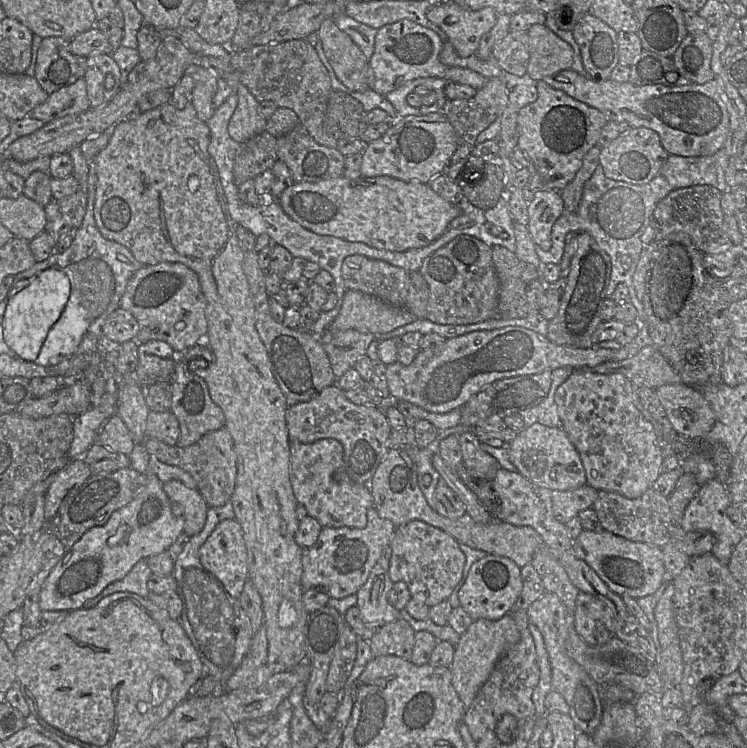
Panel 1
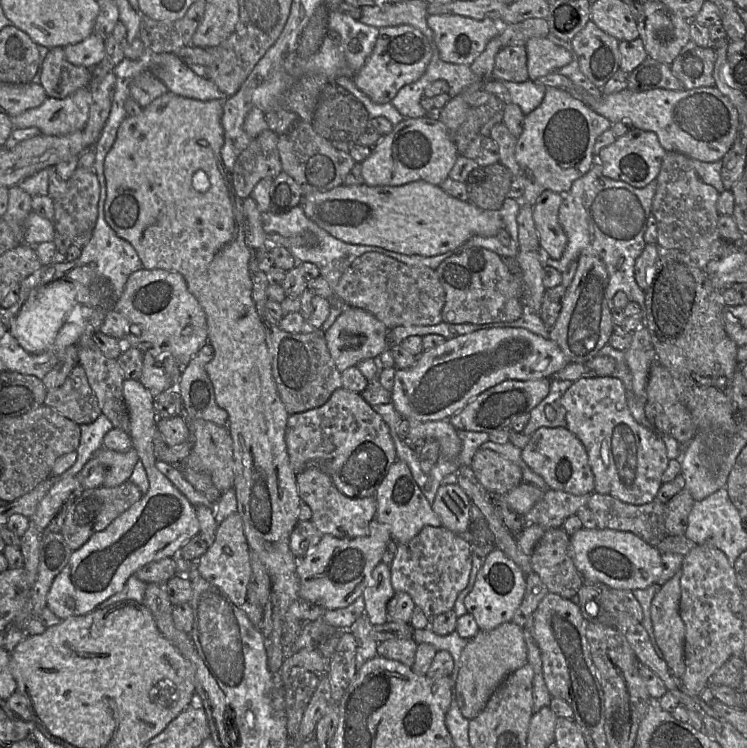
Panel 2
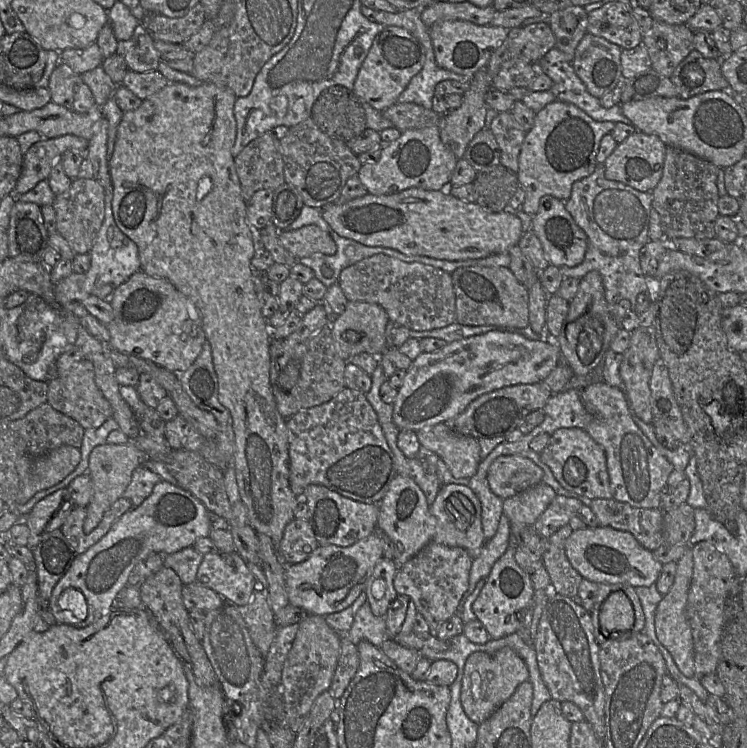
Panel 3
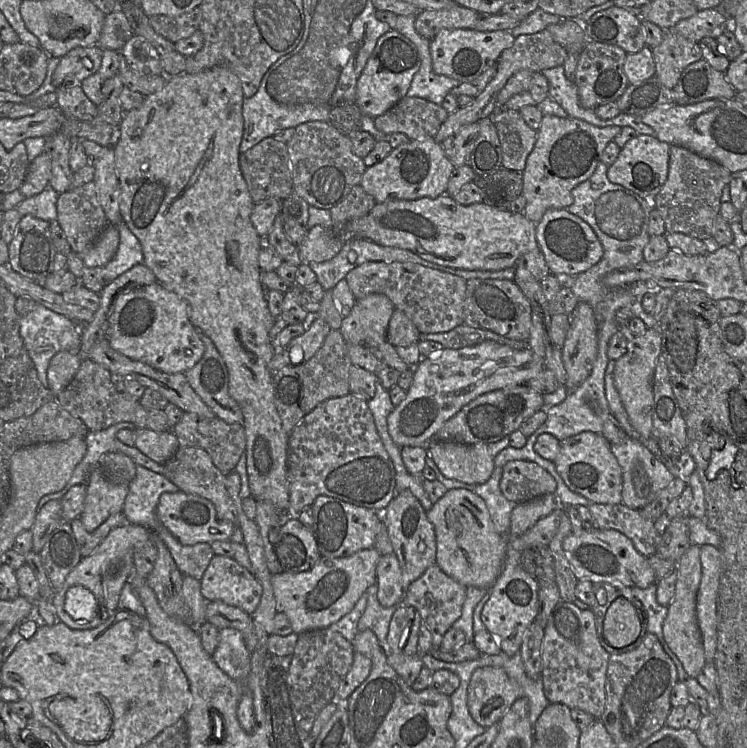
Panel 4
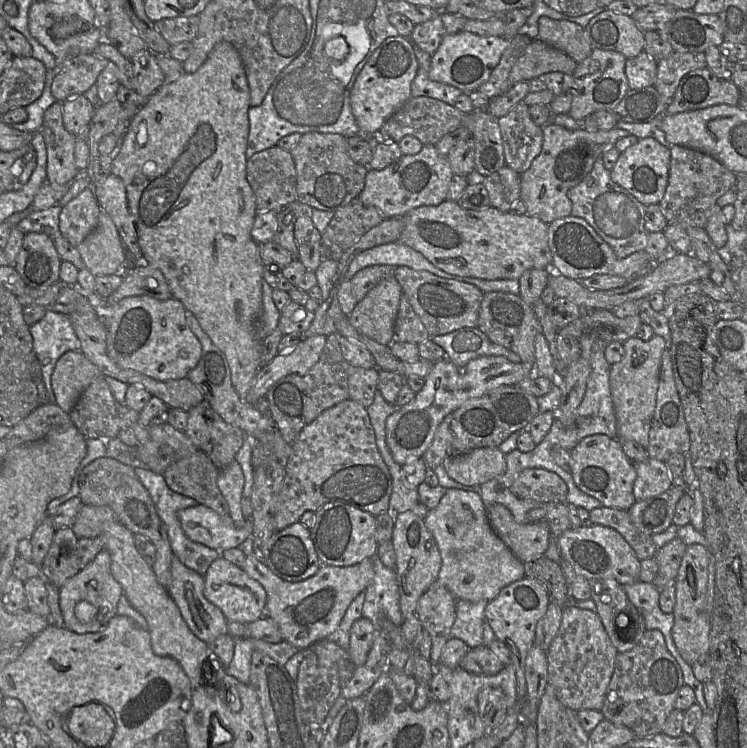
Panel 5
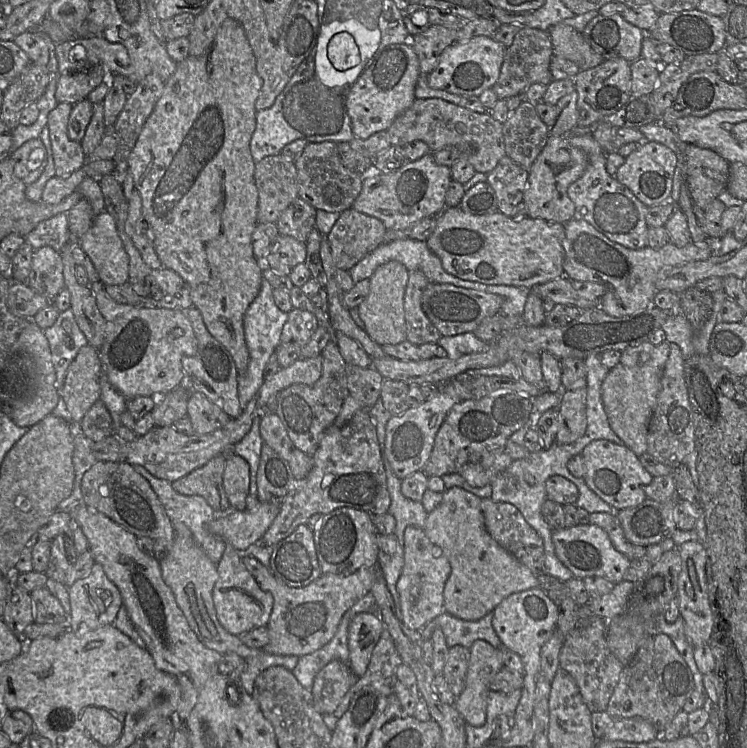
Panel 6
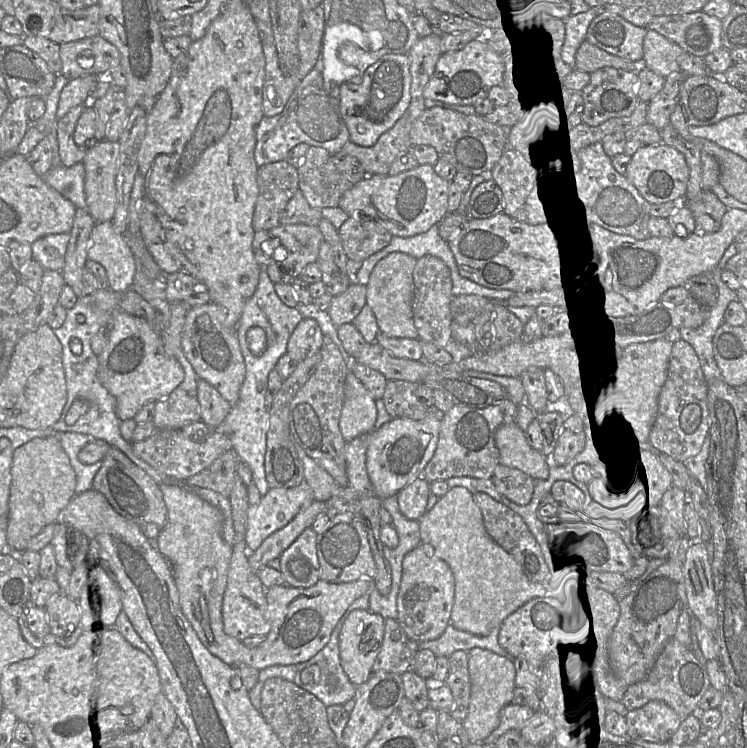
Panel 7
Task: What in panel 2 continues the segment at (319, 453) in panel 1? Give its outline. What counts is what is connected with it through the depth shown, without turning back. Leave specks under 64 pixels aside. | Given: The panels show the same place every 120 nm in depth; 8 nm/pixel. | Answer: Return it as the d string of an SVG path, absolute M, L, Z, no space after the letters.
M309 467L296 474L296 484L300 499L311 509L312 523L322 535L351 539L368 534L369 523L376 517L375 497L350 498L344 495L318 467Z

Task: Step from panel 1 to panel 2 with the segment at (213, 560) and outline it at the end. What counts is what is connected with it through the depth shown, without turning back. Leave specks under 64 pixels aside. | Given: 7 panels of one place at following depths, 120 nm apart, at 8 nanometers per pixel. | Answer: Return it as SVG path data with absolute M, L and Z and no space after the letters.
M237 512L218 525L207 551L196 561L196 569L204 579L227 594L234 604L242 606L247 602L247 587L251 577L251 550L244 534L242 518Z

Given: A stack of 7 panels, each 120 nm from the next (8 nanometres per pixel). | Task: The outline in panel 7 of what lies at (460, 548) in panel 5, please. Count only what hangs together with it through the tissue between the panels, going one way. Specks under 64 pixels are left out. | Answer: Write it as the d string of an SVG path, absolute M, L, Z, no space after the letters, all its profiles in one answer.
M457 486L454 488L449 489L449 491L442 496L436 505L430 510L427 511L423 517L419 520L420 525L420 539L421 544L425 545L425 553L428 556L436 556L437 558L443 560L448 564L450 567L453 577L454 577L454 602L451 611L450 623L457 629L469 632L471 634L477 636L488 636L496 627L500 627L501 623L513 612L515 612L518 608L524 605L529 600L541 597L548 594L555 594L556 587L553 587L549 581L533 581L530 580L523 572L521 565L516 560L516 558L507 552L504 548L502 548L499 544L497 544L487 533L484 521L483 521L483 514L475 500L474 493L468 490L465 487Z

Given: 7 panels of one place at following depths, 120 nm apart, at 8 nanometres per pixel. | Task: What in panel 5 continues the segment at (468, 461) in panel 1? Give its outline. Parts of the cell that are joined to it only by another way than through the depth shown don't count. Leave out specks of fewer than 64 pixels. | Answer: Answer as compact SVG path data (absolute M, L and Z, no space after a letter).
M526 468L513 482L511 492L519 498L541 503L565 503L568 488L565 481L554 472L543 468Z

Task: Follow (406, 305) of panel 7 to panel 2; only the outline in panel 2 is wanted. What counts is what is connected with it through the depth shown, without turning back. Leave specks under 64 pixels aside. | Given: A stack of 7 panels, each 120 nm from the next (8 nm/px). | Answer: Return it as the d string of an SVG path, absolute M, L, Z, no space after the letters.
M345 306L342 313L325 332L330 355L342 373L365 359L374 359L388 349L387 327L370 312L361 308Z

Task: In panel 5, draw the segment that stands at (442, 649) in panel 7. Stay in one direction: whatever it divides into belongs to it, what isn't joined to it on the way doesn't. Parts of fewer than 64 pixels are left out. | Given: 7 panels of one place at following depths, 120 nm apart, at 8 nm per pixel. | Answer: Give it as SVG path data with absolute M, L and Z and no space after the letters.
M457 600L456 616L450 631L450 638L462 640L470 649L485 646L483 643L483 626L487 603L486 600L477 602Z

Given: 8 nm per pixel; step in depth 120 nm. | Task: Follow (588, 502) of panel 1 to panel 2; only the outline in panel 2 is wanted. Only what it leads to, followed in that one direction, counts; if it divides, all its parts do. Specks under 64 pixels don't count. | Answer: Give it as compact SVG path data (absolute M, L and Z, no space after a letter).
M547 489L541 499L538 525L545 531L562 528L564 521L586 507L589 495L573 495L559 490Z

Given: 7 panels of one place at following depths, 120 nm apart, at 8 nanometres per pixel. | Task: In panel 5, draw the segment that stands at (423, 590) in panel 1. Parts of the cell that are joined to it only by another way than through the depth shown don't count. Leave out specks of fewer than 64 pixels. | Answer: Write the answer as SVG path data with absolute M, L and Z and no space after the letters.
M438 581L434 582L418 600L416 616L431 638L429 661L432 664L441 663L441 653L450 638L455 621L456 602L453 594Z

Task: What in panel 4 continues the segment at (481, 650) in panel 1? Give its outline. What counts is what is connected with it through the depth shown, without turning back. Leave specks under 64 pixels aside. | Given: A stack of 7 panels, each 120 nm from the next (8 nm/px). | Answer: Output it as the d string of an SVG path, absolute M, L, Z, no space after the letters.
M483 667L476 669L472 675L467 691L467 706L473 720L484 727L491 727L499 722L502 716L521 697L519 687L501 668Z

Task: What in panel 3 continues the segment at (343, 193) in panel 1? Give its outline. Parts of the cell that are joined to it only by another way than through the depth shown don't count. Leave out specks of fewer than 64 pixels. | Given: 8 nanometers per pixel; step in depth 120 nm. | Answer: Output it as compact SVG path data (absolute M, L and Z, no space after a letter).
M415 187L403 190L398 193L387 194L387 195L373 195L371 193L367 193L366 195L362 197L355 198L343 204L332 203L332 204L326 205L322 207L321 212L322 212L323 219L329 224L329 226L338 235L344 238L355 240L369 247L375 247L375 246L386 247L386 248L395 249L405 255L419 255L419 256L426 256L433 259L447 260L447 261L473 260L473 259L485 258L494 254L503 254L503 253L509 254L509 250L513 246L518 245L518 242L524 233L522 222L519 219L519 217L516 216L514 211L504 210L501 212L493 212L480 206L476 202L470 203L470 202L465 202L463 200L460 200L452 196L450 193L444 193L440 190L433 191L433 190L425 190L422 188L415 188Z

